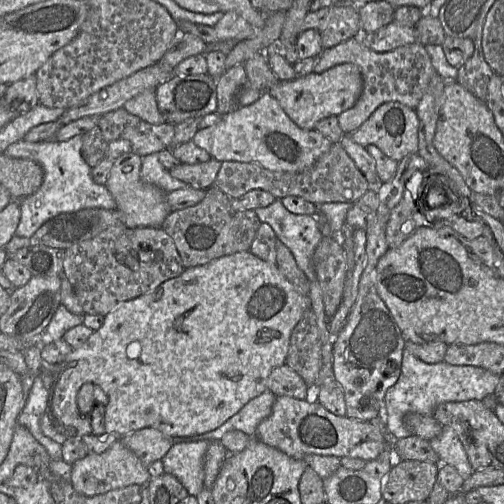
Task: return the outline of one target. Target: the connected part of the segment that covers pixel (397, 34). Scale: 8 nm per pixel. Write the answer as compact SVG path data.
M391 21L375 32L363 33L362 41L375 52L388 52L416 42L416 29Z

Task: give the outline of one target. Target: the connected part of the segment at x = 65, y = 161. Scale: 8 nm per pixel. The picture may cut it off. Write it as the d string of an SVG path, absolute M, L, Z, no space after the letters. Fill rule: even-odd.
M83 136L67 141L55 139L40 142L19 140L5 150L13 158L30 159L41 165L44 179L39 189L20 201L21 217L15 236L30 238L41 225L61 214L85 208L117 209L116 202L106 185L97 184L92 178L92 168L81 154Z

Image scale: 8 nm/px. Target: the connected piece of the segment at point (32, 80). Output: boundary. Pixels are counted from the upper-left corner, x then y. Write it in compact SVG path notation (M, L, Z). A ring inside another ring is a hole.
M34 74L27 78L9 84L2 97L4 106L18 115L26 114L31 108L39 104L36 90L36 77Z

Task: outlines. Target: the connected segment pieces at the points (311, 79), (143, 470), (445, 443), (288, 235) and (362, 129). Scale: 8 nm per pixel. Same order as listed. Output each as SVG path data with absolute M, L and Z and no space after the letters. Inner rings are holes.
M352 63L336 65L323 73L310 73L294 80L279 81L268 92L276 98L290 119L300 128L315 129L318 121L338 116L352 108L363 90L363 78L358 66Z
M119 438L103 453L88 453L84 458L74 462L70 482L77 492L85 496L95 496L133 484L147 486L150 477L148 469Z
M443 426L441 433L430 440L431 447L439 455L441 464L454 467L466 480L474 472L467 453L456 432L448 426Z
M280 198L266 207L254 209L259 219L272 227L279 240L294 256L299 268L310 282L317 276L313 266L313 254L324 237L312 215L295 214L287 210Z
M386 102L380 105L356 131L345 135L349 135L354 142L363 147L375 145L386 156L399 162L418 153L418 130L419 119L414 109L399 102Z

